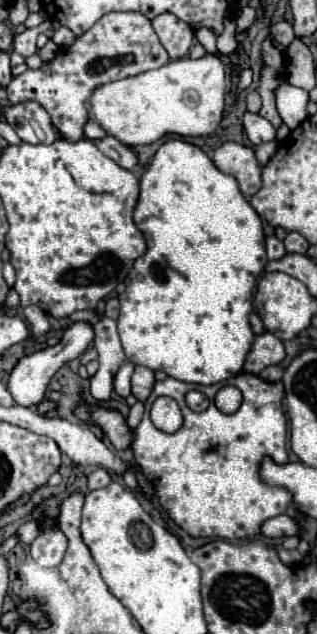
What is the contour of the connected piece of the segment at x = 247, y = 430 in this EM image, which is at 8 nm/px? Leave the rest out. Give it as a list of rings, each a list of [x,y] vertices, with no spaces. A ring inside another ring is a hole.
[[[241,372],[223,384],[197,386],[175,378],[155,382],[151,396],[145,402],[141,424],[133,432],[131,450],[137,466],[153,484],[155,498],[167,510],[169,518],[195,538],[255,538],[261,534],[261,524],[269,518],[285,514],[293,502],[293,494],[281,486],[269,486],[261,480],[259,470],[265,456],[275,464],[287,464],[287,420],[283,409],[283,384],[267,382],[255,374]],[[227,384],[239,384],[243,404],[235,414],[223,414],[211,406],[203,412],[193,412],[185,406],[185,394],[199,390],[215,398],[217,390]],[[157,396],[171,396],[183,412],[183,428],[175,434],[159,432],[149,420],[149,408]]]

